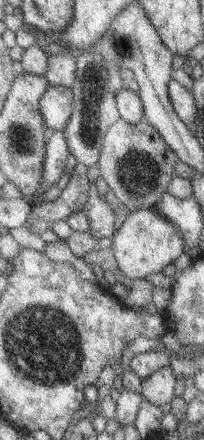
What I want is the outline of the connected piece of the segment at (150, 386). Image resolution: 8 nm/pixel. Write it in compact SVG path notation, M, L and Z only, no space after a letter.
M162 367L146 379L142 379L140 391L144 400L153 405L161 407L171 403L176 398L176 378L171 367Z

